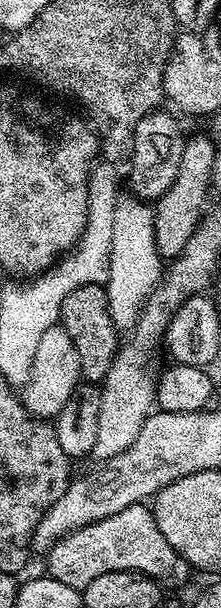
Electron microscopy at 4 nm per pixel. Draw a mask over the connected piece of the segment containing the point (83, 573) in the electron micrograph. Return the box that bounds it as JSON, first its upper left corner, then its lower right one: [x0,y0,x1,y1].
[45,504,193,592]

